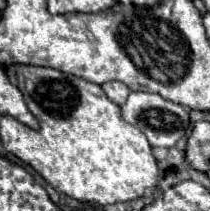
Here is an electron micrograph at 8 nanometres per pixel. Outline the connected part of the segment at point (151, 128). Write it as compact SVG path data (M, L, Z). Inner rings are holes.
M130 92L122 106L122 116L146 134L150 146L172 148L190 126L188 110L182 104L152 92Z

